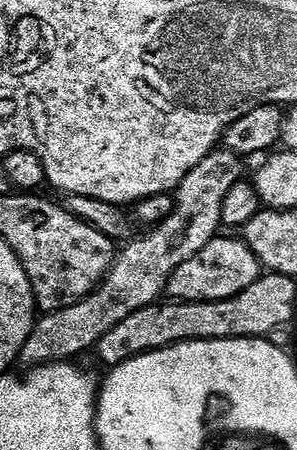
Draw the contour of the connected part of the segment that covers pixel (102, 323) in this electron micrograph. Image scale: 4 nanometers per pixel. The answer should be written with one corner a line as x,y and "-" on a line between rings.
219,146
206,155
204,162
200,162
200,166
192,166
192,170
188,170
184,182
180,182
173,193
174,209
172,214
168,214
168,218
164,218
162,224
153,225
149,230
143,231
146,233
142,237
139,235
137,238
131,239
123,247
127,248
123,252
121,249
115,255
110,272
98,285
95,292
88,294
80,302
76,302
64,310
45,313
35,323
28,342
24,342
20,357
21,363
26,363
26,366
37,366
73,361
78,358
74,356
88,351
89,348
91,351
97,346
100,338
104,338
104,334
108,334
108,330
112,330
112,326
124,322
124,318
128,318
128,314
136,314
136,310
140,310
144,306
159,303
163,299
170,275
180,266
184,266
184,262
188,262
196,254
200,254
200,250
204,250
204,246
208,246
208,242
219,235
220,229
223,227
220,210
224,207
224,197
232,186
236,186
238,180
243,179
242,164
244,164
243,157
238,156
235,152
229,152
224,146

